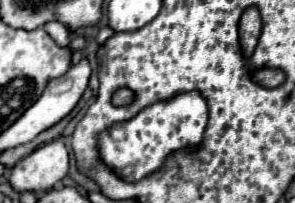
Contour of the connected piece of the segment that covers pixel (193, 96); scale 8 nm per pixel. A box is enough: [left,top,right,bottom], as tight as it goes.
[97,91,209,183]

